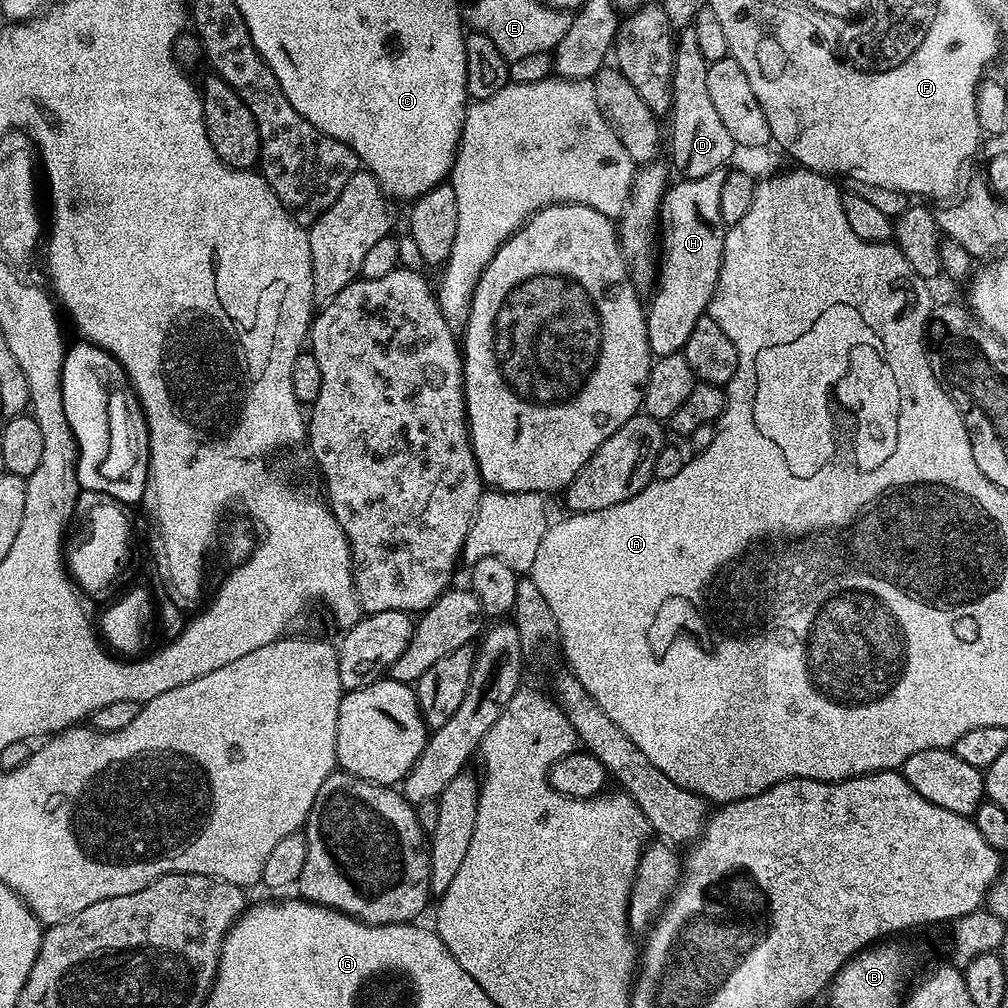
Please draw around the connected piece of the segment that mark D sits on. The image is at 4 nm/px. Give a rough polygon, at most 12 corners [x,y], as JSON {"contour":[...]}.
{"contour":[[691,26],[672,71],[672,164],[687,179],[724,168],[738,145],[706,87]]}

